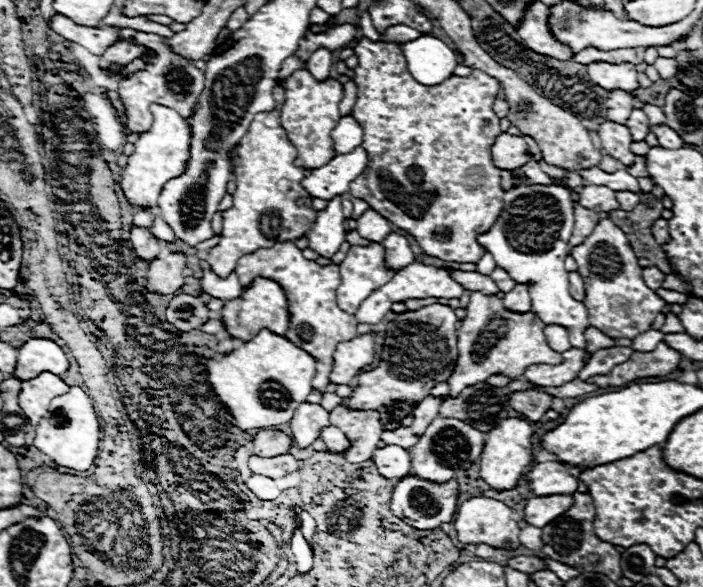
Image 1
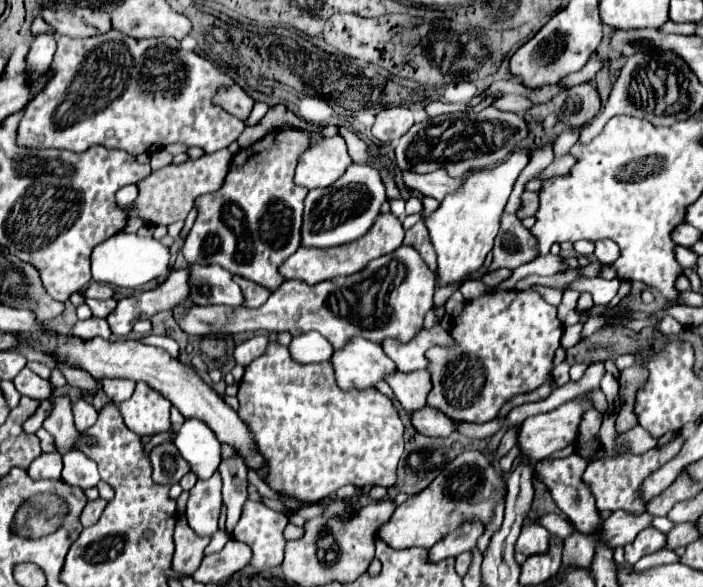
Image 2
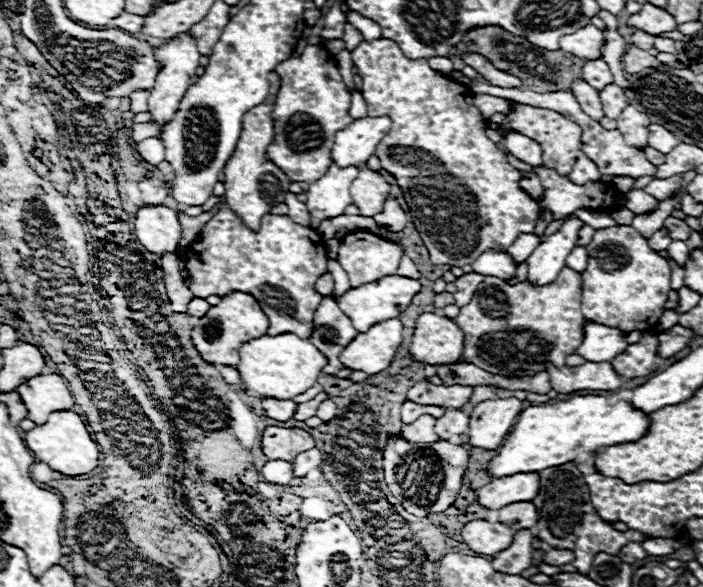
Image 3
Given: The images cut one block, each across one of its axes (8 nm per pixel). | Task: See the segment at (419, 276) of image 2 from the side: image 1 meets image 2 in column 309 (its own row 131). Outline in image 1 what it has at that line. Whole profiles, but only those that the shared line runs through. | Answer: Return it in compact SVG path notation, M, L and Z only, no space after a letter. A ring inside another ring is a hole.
M306 68L296 70L290 78L286 78L280 84L286 88L286 100L280 108L280 126L298 150L296 162L300 166L306 166L308 170L320 168L320 164L328 164L328 160L332 160L334 156L330 132L336 128L340 120L338 104L344 96L344 86L332 78L326 82L316 82Z

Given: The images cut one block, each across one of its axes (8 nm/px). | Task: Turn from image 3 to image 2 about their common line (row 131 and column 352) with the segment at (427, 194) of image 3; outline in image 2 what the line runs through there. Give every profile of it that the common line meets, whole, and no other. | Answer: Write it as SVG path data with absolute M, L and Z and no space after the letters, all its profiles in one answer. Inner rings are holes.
M272 334L268 350L246 366L240 380L238 400L238 416L254 434L258 454L266 464L264 482L270 490L296 500L316 502L328 496L334 498L336 490L344 484L356 488L380 484L390 488L396 482L396 464L404 450L404 424L392 400L376 388L364 388L360 392L340 390L330 362L300 364L290 356L288 348L276 342L276 334Z

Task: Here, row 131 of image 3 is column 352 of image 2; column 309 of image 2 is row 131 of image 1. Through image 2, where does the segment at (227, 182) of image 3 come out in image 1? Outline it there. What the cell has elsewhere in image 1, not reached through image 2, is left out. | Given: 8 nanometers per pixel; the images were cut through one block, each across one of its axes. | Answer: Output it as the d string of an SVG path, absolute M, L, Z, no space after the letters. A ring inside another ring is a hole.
M274 88L275 110L256 114L252 128L246 132L238 148L238 164L234 168L236 192L230 210L222 212L224 228L222 240L208 254L208 264L220 278L234 272L238 258L256 252L258 248L268 248L280 240L298 240L308 234L316 222L316 210L310 204L308 194L300 186L306 168L296 166L296 148L288 142L286 132L280 126L280 106L284 104L284 88Z

